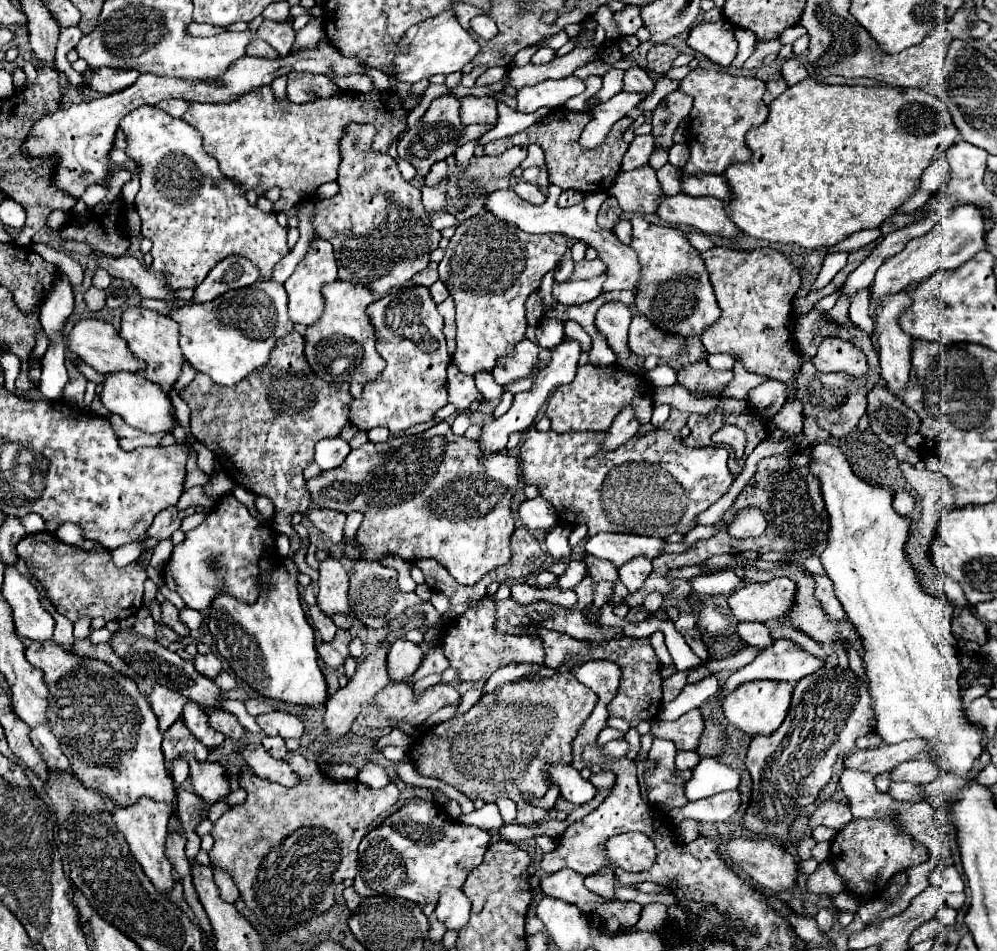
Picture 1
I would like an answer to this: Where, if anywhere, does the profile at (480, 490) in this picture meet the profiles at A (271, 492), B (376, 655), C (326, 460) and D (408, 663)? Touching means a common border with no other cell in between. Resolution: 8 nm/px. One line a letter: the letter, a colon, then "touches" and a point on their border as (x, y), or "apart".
A: touches (308, 493)
B: apart
C: touches (338, 465)
D: apart

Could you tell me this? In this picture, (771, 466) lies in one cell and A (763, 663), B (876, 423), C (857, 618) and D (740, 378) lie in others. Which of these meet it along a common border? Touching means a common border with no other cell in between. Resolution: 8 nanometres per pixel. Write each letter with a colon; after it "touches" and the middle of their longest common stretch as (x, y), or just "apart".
A: apart
B: apart
C: touches (824, 504)
D: apart

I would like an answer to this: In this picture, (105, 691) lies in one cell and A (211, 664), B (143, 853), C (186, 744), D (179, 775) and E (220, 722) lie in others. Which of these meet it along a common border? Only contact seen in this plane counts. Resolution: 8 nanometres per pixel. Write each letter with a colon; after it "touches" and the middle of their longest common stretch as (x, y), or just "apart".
A: apart
B: touches (137, 801)
C: touches (163, 752)
D: touches (172, 777)
E: apart

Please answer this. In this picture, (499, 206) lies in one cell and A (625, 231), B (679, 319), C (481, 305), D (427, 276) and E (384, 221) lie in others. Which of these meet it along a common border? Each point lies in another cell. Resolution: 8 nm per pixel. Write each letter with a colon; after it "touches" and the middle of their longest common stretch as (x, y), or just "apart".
A: touches (619, 239)
B: touches (638, 264)
C: touches (527, 232)
D: apart
E: apart

